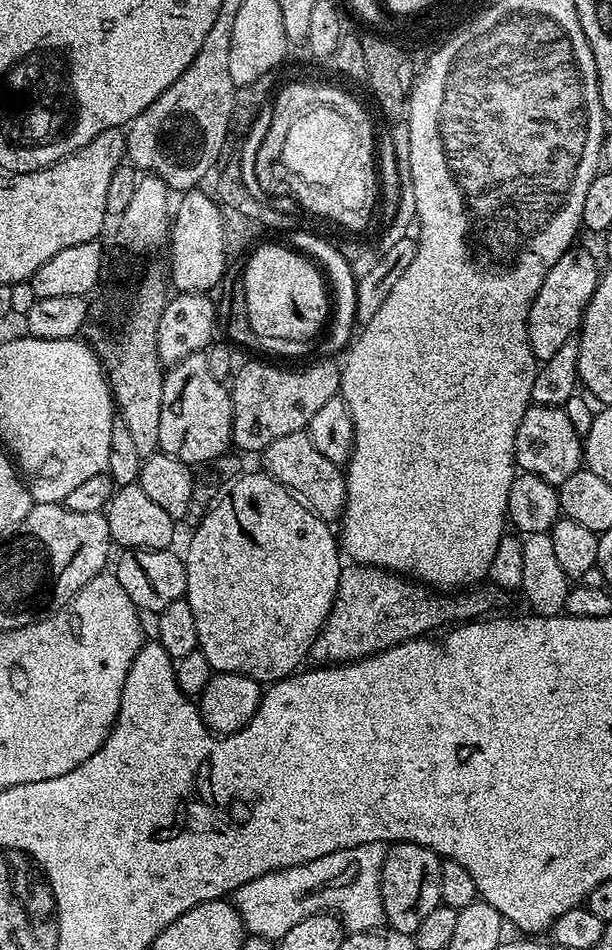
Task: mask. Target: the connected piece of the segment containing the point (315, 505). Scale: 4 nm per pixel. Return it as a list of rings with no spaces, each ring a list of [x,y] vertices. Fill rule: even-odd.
[[[307,431],[285,434],[283,438],[270,442],[262,453],[263,471],[273,476],[295,500],[315,516],[329,522],[339,521],[344,510],[344,472],[341,465],[330,462],[310,442]]]

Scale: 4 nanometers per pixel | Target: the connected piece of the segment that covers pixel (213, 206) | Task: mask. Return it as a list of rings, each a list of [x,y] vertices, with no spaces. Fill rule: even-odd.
[[[189,190],[179,197],[180,209],[170,220],[172,244],[172,284],[177,293],[211,293],[212,287],[224,276],[224,243],[222,242],[222,208],[211,195]]]

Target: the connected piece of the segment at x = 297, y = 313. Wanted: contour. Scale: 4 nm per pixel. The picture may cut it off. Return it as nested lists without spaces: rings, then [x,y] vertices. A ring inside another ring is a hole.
[[[263,244],[251,253],[252,264],[245,266],[242,281],[252,328],[266,338],[291,336],[297,342],[308,340],[325,327],[330,316],[330,292],[326,281],[309,257],[288,246]]]

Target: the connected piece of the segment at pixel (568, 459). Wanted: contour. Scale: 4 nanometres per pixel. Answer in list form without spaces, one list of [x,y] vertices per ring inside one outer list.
[[[531,403],[522,422],[518,422],[516,435],[516,466],[520,472],[529,472],[554,485],[560,485],[579,472],[584,459],[582,436],[575,432],[563,407]]]

